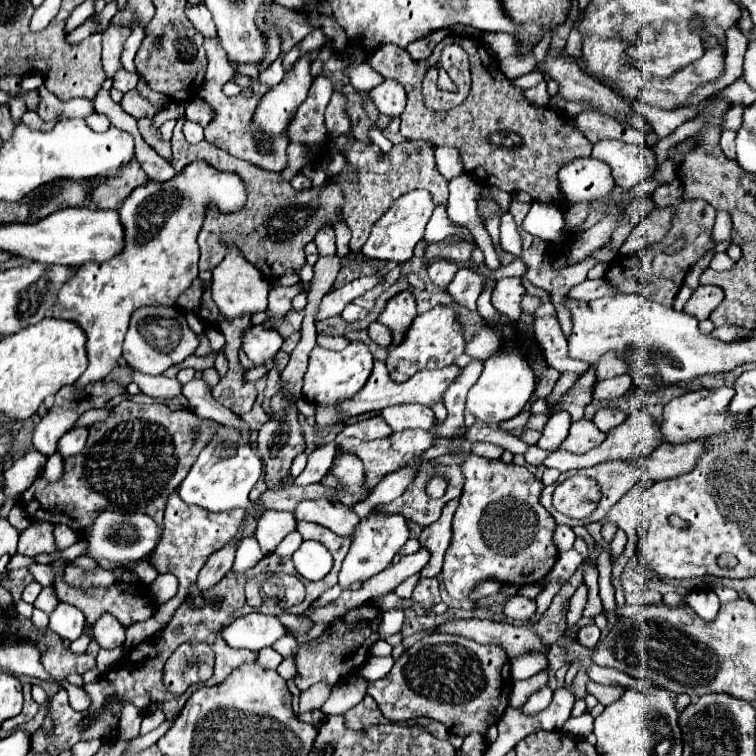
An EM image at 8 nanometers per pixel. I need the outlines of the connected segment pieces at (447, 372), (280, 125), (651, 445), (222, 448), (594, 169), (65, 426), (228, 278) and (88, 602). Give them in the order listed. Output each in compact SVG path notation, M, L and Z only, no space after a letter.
M374 358L374 368L372 368L372 374L370 378L366 380L364 388L354 394L352 398L346 398L346 400L340 400L336 404L320 404L316 406L316 432L336 424L336 422L344 422L352 416L358 416L358 414L366 414L366 412L380 412L382 408L386 406L394 406L394 404L410 404L410 402L416 402L416 404L424 404L424 406L430 406L430 404L436 404L436 402L442 402L442 390L446 390L446 386L454 380L454 374L458 374L458 366L446 366L446 368L440 368L440 370L420 370L416 372L408 382L404 384L398 384L394 382L390 376L388 376L388 370L386 370L386 364L378 358Z
M304 54L296 66L286 72L284 80L260 98L254 112L254 126L262 126L262 130L270 134L284 134L292 114L306 100L310 84L310 60Z
M642 408L642 410L634 412L634 414L630 414L618 428L608 432L608 438L598 448L594 448L594 450L590 450L586 454L580 454L580 456L578 454L570 454L566 450L556 450L556 452L550 452L542 464L546 468L556 468L560 472L568 472L568 470L574 470L574 468L590 468L590 466L606 462L606 460L636 462L638 458L652 454L658 444L660 444L660 432L656 432L652 416Z
M218 426L214 428L214 438L204 446L196 464L180 484L180 498L186 504L198 504L212 512L232 510L232 508L250 508L248 498L250 490L262 474L262 462L254 454L248 440L240 434L238 428Z
M578 158L566 164L560 172L560 188L570 202L596 202L606 200L614 190L610 166L596 158Z
M98 380L98 382L92 382L84 388L76 388L74 384L72 386L62 386L58 390L58 394L54 396L54 402L50 404L50 408L46 410L46 414L42 416L42 420L38 422L38 426L34 428L34 436L32 436L32 444L38 452L50 456L56 452L56 444L58 440L76 424L76 420L86 412L86 410L92 410L92 408L104 408L108 400L112 400L114 396L118 394L124 394L126 388L118 382L118 380Z
M230 246L224 260L212 270L212 298L218 306L218 310L228 318L242 316L246 312L250 312L250 314L262 312L268 304L266 302L268 292L270 292L268 280L262 276L262 272L254 264L250 264L242 256L242 252L236 246Z
M64 558L52 560L52 568L54 568L54 572L56 572L54 590L56 590L58 600L80 608L80 610L84 612L86 622L88 622L90 626L94 626L94 622L96 622L102 614L112 614L114 618L118 618L118 622L124 624L124 628L128 628L128 626L132 626L132 624L138 624L138 622L144 622L144 620L152 618L154 612L156 612L156 606L158 606L158 604L152 600L152 594L146 590L148 586L142 584L142 582L134 582L134 584L116 582L116 584L105 588L72 588L72 586L68 586L68 584L64 582L64 578L62 578L64 568L66 568L66 560L64 560Z

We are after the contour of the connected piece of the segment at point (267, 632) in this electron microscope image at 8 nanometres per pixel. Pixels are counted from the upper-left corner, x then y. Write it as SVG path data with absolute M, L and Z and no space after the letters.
M246 614L230 622L222 638L230 648L244 648L252 652L260 652L266 646L272 646L278 638L286 634L286 628L276 616L266 614Z

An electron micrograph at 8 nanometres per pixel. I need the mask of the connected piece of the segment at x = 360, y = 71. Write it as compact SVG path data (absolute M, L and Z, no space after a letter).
M368 62L356 64L356 66L346 66L344 74L350 78L350 86L358 92L370 92L374 86L378 86L378 82L382 82L384 78L368 66Z

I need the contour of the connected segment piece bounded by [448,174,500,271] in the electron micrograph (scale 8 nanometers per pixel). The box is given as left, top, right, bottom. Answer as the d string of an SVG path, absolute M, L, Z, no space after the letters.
M462 174L462 178L454 178L450 182L448 218L454 224L462 224L468 228L477 247L484 254L484 263L493 271L500 266L500 260L485 226L478 220L476 196L480 190L482 184L472 174Z

